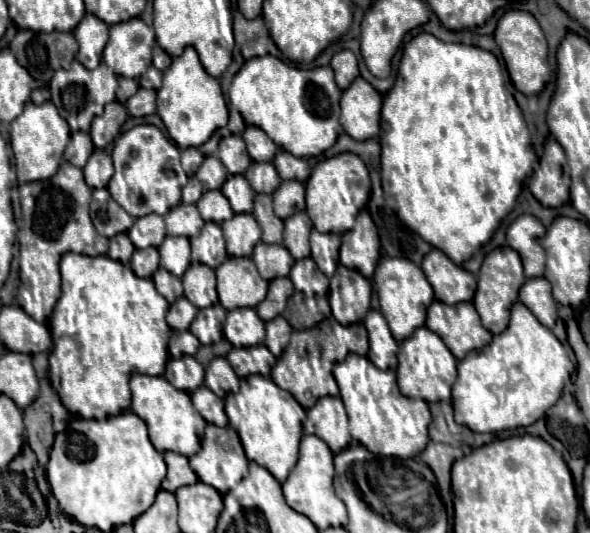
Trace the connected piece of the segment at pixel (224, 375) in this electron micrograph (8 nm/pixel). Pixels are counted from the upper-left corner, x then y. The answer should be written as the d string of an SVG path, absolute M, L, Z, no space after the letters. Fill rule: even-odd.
M213 358L209 362L205 370L205 386L213 390L219 398L225 398L225 394L239 390L239 378L227 358Z

